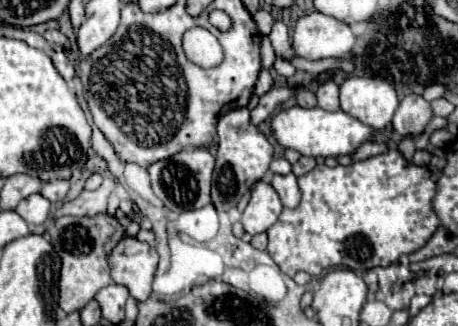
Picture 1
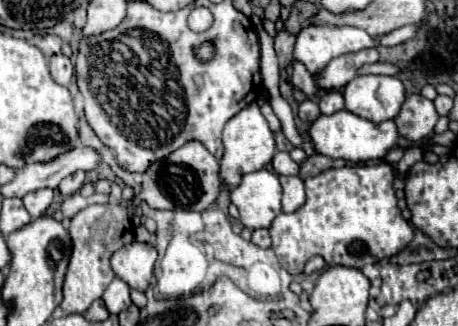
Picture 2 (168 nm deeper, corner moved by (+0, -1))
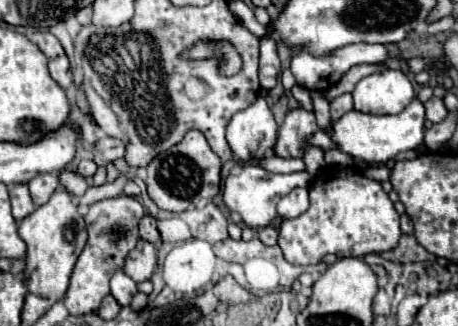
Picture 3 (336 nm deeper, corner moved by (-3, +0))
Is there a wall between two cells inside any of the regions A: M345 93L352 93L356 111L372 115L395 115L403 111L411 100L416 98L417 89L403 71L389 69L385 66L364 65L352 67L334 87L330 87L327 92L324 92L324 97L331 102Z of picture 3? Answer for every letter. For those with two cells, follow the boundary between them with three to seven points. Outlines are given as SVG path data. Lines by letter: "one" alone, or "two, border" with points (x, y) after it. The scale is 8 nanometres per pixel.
A: two, border (383, 68), (363, 76), (354, 85), (352, 92)

